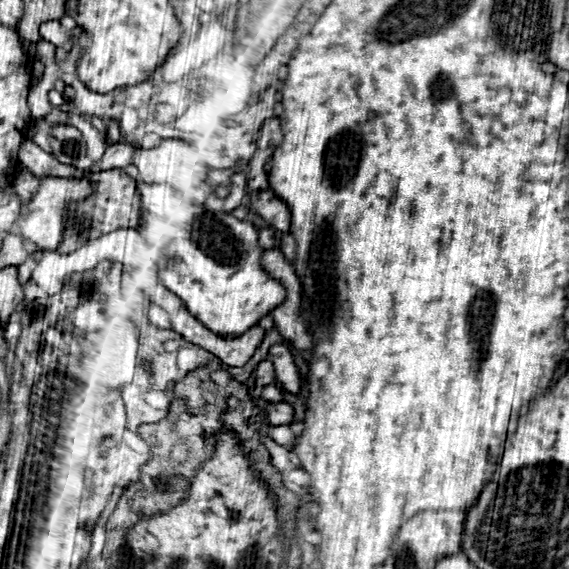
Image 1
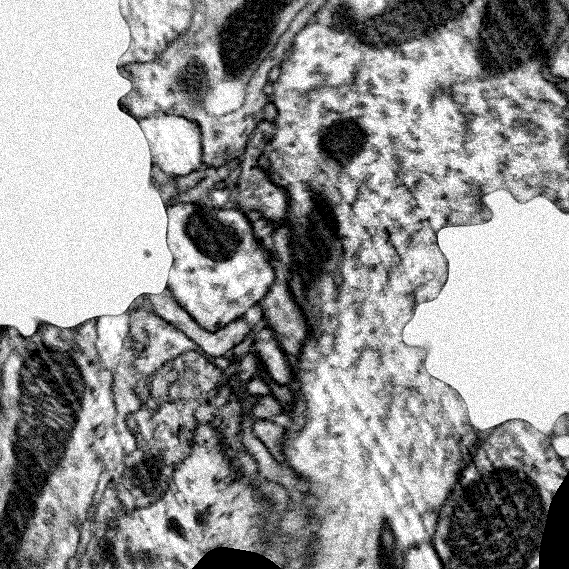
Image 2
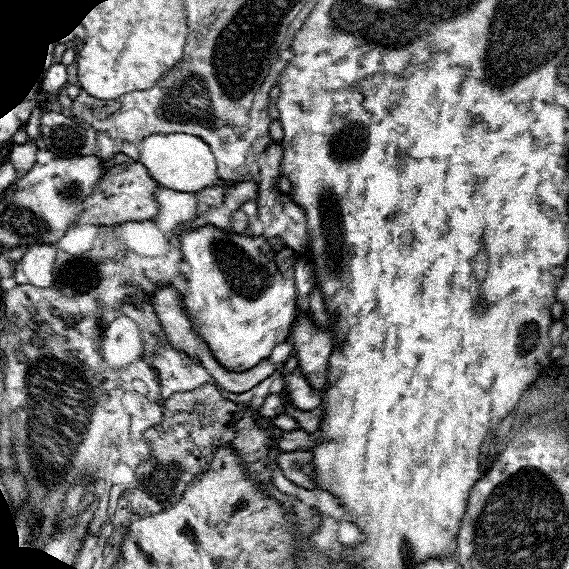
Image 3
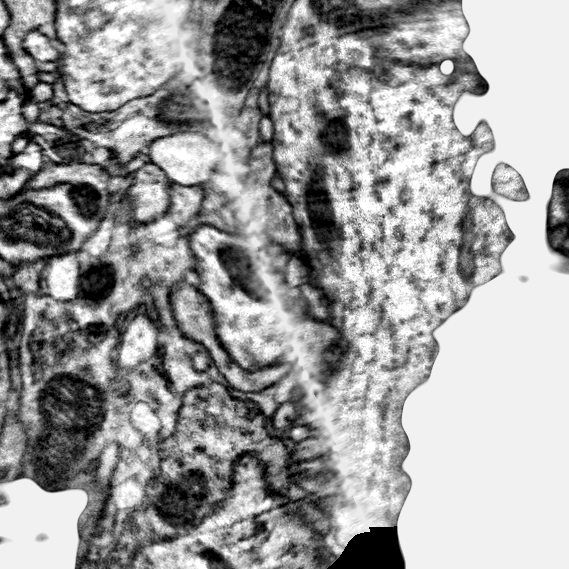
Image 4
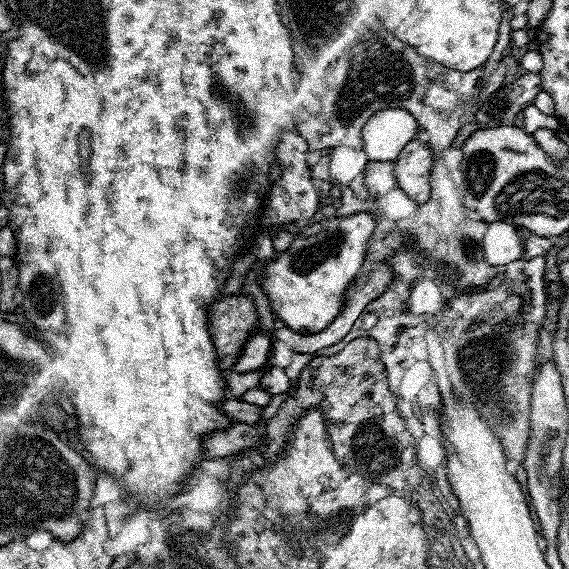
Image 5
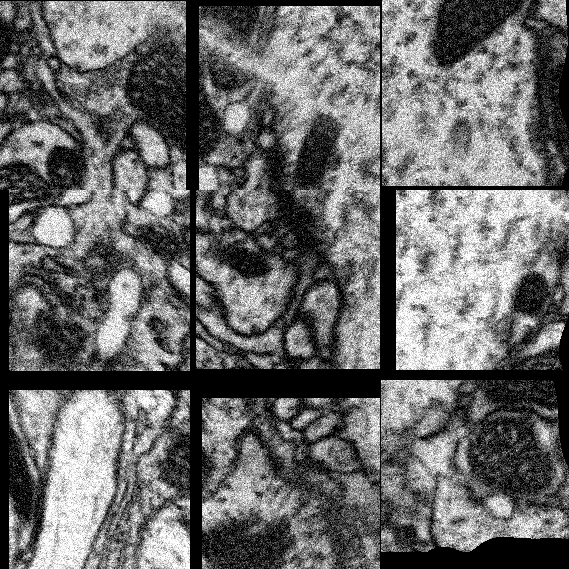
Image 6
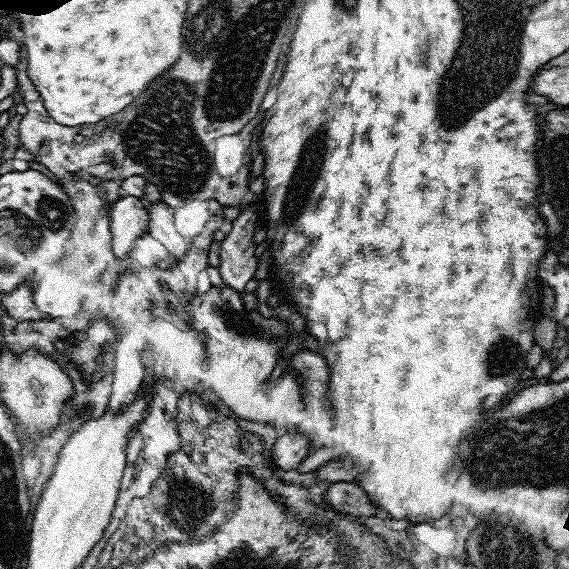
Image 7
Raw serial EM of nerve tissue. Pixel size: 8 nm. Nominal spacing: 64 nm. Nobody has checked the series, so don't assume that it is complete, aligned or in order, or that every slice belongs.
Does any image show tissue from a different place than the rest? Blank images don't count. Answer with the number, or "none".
none

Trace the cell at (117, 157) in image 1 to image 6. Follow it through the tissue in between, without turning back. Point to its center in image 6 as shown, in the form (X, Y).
(47, 167)

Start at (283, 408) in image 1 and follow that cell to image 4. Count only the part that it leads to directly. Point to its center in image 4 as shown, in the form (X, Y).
(306, 449)

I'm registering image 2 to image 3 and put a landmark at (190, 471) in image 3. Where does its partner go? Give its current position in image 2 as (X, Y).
(177, 457)

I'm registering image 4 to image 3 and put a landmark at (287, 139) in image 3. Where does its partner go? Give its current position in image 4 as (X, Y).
(274, 128)

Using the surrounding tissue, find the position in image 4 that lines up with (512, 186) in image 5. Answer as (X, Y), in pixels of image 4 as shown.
(54, 216)

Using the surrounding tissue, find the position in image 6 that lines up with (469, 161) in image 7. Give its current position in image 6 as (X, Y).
(470, 94)

